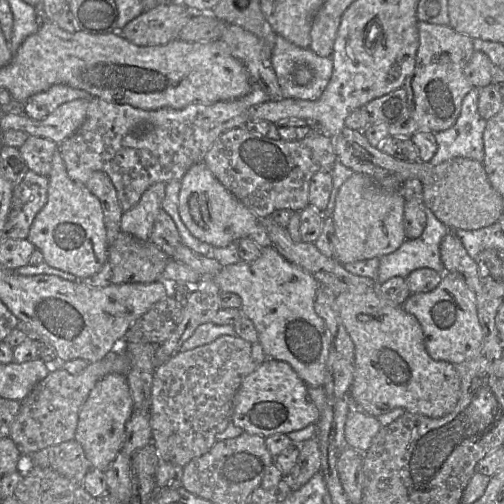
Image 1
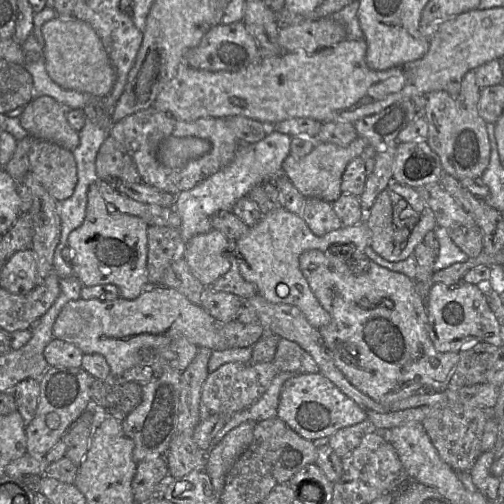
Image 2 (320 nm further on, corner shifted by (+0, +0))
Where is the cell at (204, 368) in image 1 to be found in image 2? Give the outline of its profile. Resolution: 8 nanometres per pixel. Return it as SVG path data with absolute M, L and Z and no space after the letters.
M230 362L208 374L201 392L200 420L213 414L232 416L254 404L267 390L279 373L273 362L256 364Z

